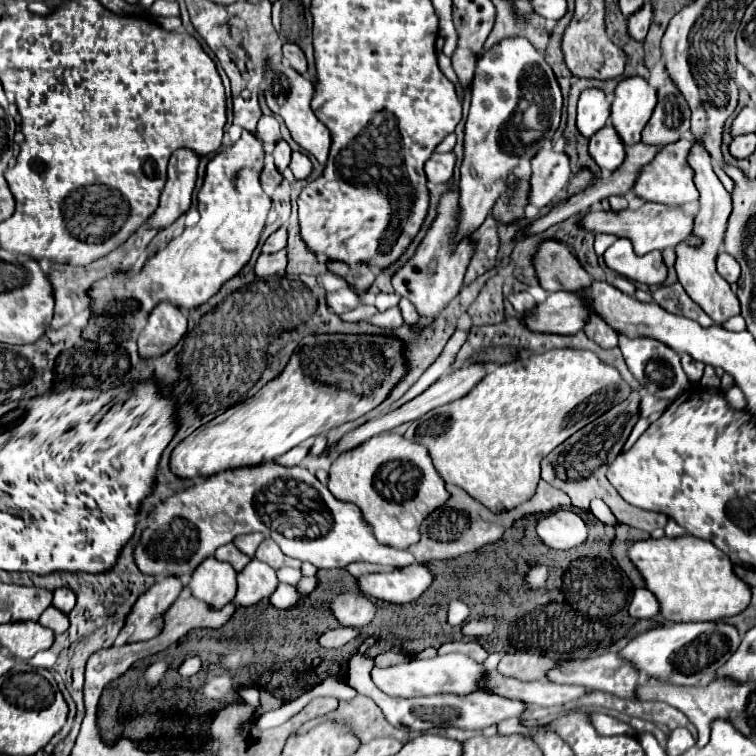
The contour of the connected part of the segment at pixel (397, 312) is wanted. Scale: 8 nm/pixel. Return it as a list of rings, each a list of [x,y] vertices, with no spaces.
[[[391,307],[391,309],[383,311],[383,313],[377,313],[377,315],[371,317],[371,323],[377,325],[381,331],[393,331],[403,323],[401,309],[399,307]]]

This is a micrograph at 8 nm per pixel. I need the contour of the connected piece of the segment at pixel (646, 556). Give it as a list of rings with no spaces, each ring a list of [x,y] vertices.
[[[693,535],[637,541],[629,547],[629,559],[645,579],[645,587],[657,597],[661,617],[679,621],[717,621],[741,613],[751,599],[749,587],[733,573],[729,557],[713,543]]]

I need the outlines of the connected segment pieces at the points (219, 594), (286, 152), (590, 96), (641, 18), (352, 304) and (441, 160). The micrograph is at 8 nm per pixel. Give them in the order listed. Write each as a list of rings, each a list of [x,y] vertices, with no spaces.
[[[215,557],[205,559],[191,575],[189,591],[195,599],[205,601],[209,607],[225,607],[235,599],[237,573],[229,563],[221,563]]]
[[[279,139],[279,143],[275,143],[275,149],[273,149],[273,159],[275,159],[275,165],[279,171],[285,171],[287,165],[289,165],[289,159],[291,159],[291,147],[287,145],[285,139]]]
[[[587,89],[577,105],[577,129],[583,137],[595,135],[609,121],[609,103],[599,89]]]
[[[645,3],[641,11],[637,11],[635,15],[629,17],[629,21],[627,21],[627,33],[631,35],[631,39],[643,41],[645,35],[647,35],[649,23],[651,23],[651,7],[649,7],[649,3]]]
[[[343,287],[335,293],[327,293],[327,303],[337,315],[341,315],[341,313],[353,311],[357,305],[361,305],[361,299],[359,299],[359,295],[355,295],[355,291],[351,291],[349,287]]]
[[[443,153],[443,155],[433,155],[425,163],[425,175],[429,183],[443,185],[453,177],[453,165],[455,165],[455,155],[453,153]]]

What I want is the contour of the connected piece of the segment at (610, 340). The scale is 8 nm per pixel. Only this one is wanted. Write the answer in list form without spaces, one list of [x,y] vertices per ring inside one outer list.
[[[593,315],[589,319],[589,323],[585,325],[585,333],[591,341],[595,341],[603,349],[617,347],[617,333],[605,321],[601,321],[597,315]]]

